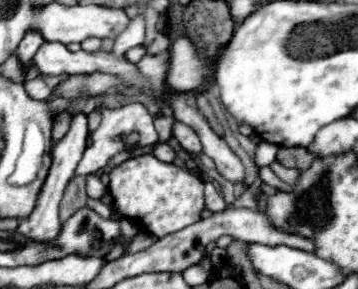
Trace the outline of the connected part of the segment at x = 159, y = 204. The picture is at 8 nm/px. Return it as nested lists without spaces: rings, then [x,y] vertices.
[[[141,155],[117,165],[109,173],[109,179],[109,191],[113,195],[117,213],[131,219],[147,235],[161,239],[173,231],[185,229],[187,225],[193,225],[203,219],[203,181],[173,163],[163,163],[153,155]]]

